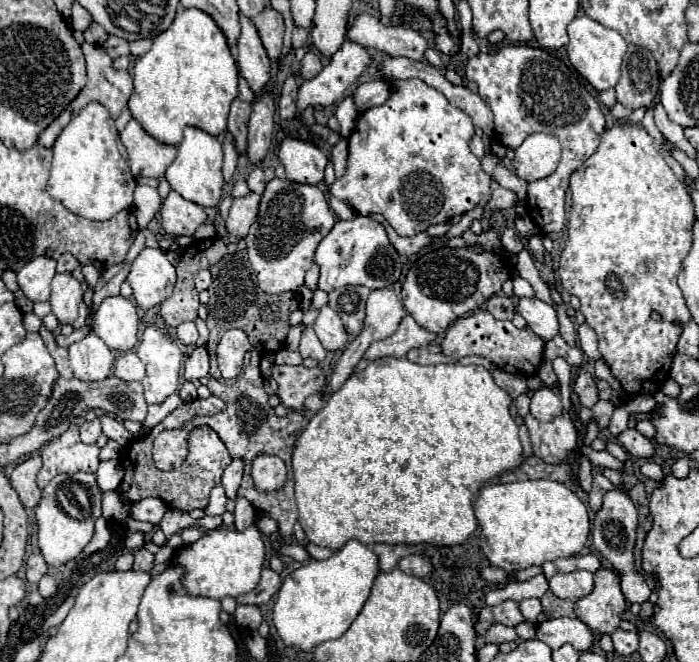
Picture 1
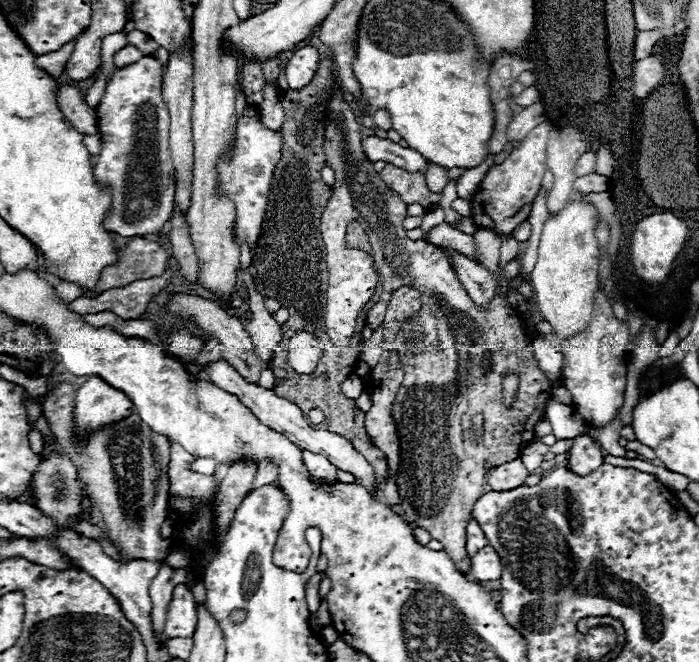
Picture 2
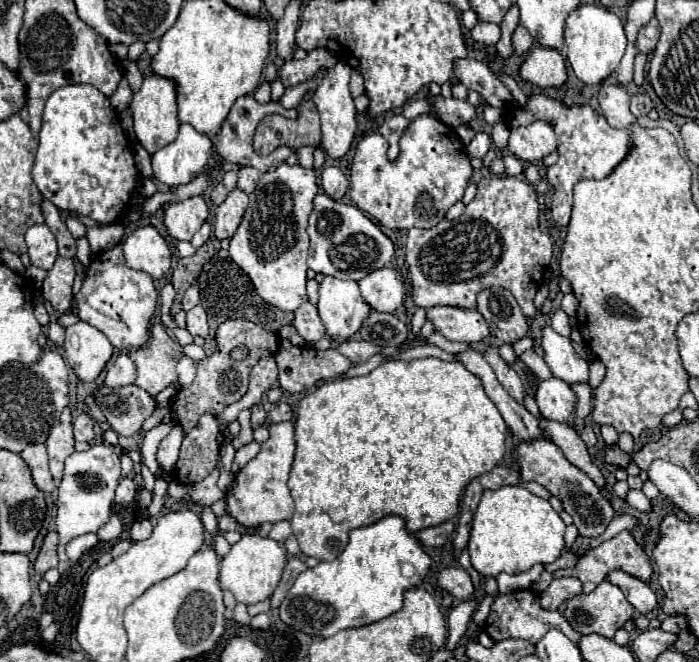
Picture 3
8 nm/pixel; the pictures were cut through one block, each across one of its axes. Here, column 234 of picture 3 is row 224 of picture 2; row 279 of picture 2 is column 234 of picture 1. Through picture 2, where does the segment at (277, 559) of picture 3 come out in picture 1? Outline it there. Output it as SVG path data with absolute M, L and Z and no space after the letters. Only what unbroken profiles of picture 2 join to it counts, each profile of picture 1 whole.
M250 526L244 532L236 532L234 528L216 528L206 532L198 542L178 548L174 552L174 564L186 568L184 586L188 594L222 600L226 596L236 598L248 594L258 586L264 568L264 554L266 546L256 526Z

